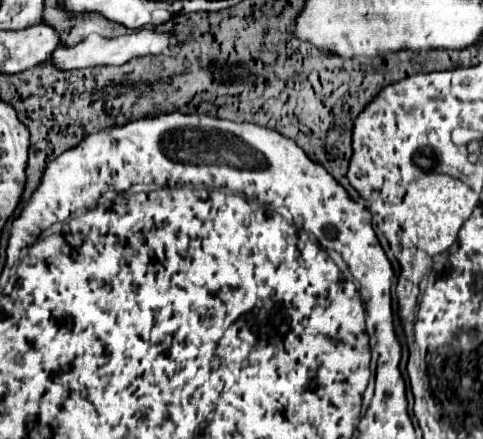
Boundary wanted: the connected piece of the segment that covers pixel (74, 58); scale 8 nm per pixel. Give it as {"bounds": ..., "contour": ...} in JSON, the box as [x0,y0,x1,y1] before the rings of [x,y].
{"bounds":[49,28,173,70],"contour":[[[147,28],[147,30],[137,30],[125,36],[117,36],[117,38],[103,38],[97,34],[87,36],[83,42],[79,42],[77,46],[57,46],[57,50],[51,54],[49,62],[55,70],[81,70],[81,68],[95,68],[95,66],[123,66],[125,62],[129,62],[131,58],[139,58],[139,56],[153,56],[153,54],[161,54],[163,50],[167,50],[173,44],[173,34],[161,32],[157,34],[155,28]]]}

